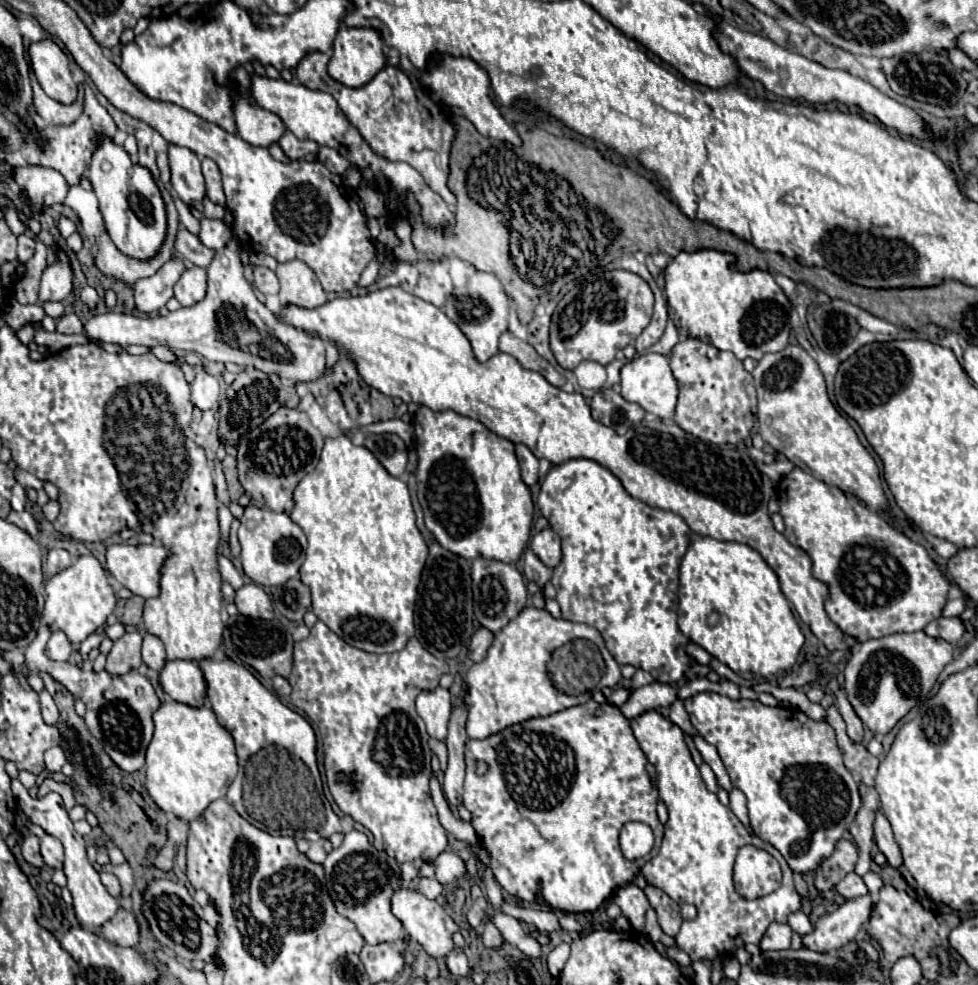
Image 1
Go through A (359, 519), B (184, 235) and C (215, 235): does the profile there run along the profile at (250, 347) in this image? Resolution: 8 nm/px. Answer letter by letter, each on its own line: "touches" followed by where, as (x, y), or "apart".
A: apart
B: touches (211, 259)
C: touches (223, 245)

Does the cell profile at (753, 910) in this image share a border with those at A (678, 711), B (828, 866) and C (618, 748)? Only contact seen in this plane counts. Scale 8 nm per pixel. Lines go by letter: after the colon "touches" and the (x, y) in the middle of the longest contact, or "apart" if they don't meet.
A: touches (676, 724)
B: apart
C: touches (637, 741)

